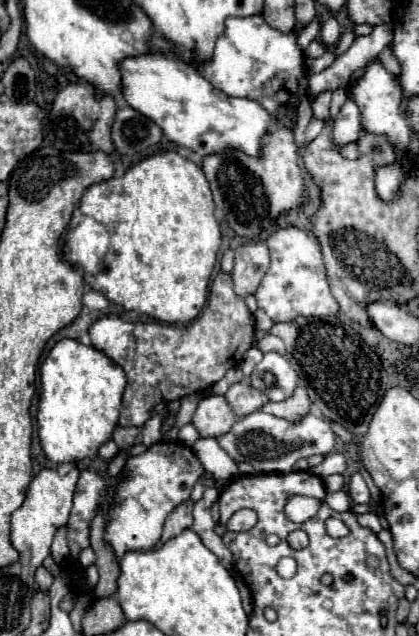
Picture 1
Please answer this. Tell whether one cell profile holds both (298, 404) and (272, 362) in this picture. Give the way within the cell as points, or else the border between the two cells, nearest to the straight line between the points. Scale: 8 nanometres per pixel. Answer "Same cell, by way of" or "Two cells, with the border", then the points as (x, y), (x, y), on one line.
Two cells, with the border (268, 400), (272, 402), (283, 402), (284, 400), (290, 398), (292, 394), (294, 394), (296, 388), (298, 388), (300, 384)

